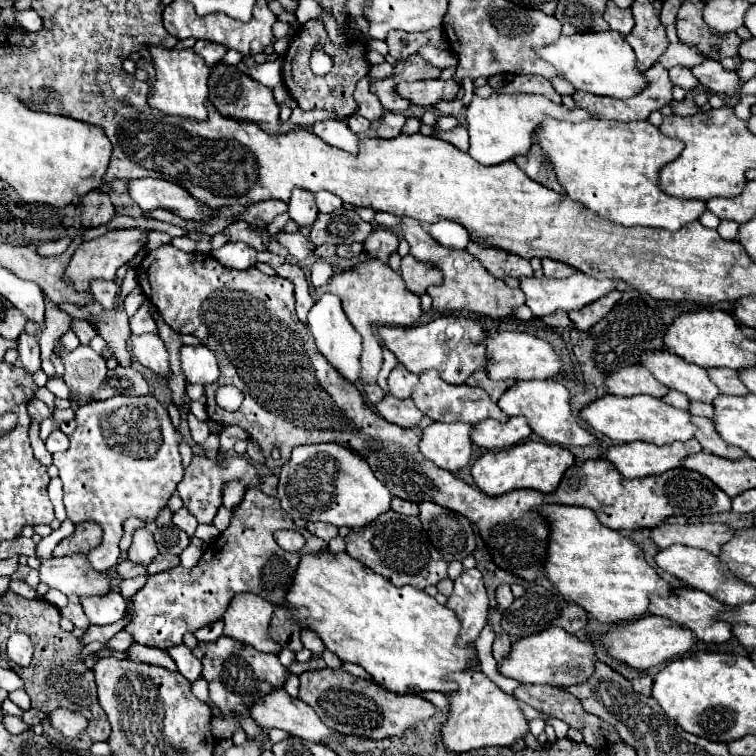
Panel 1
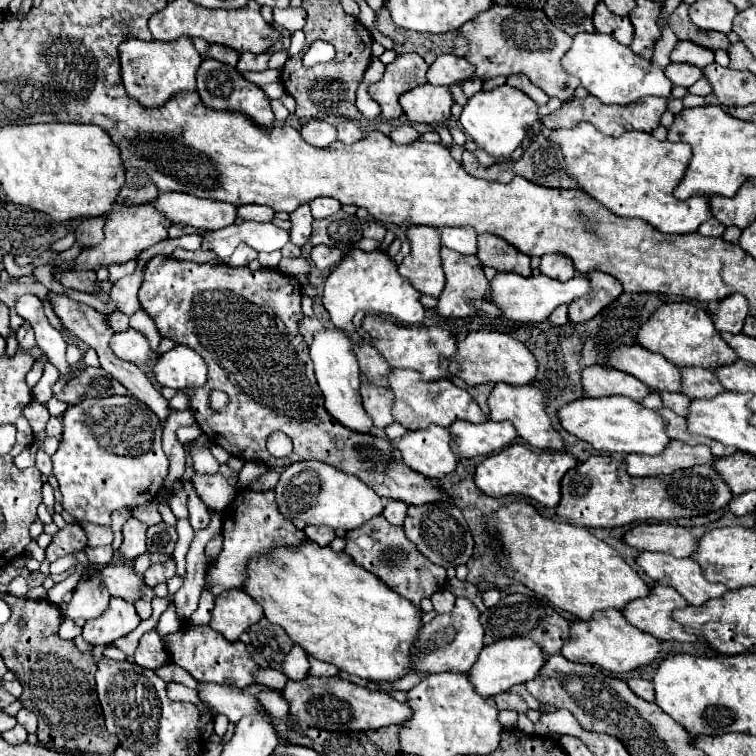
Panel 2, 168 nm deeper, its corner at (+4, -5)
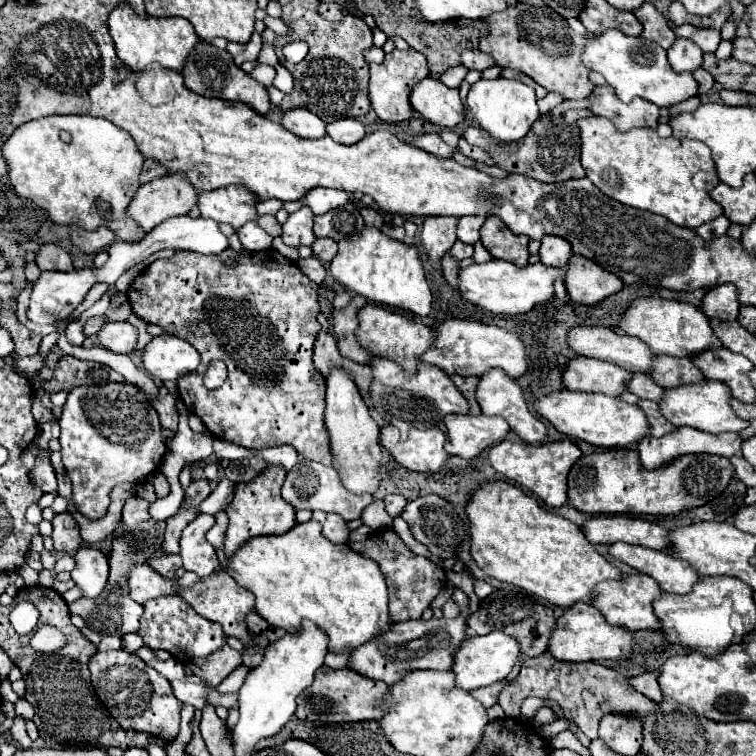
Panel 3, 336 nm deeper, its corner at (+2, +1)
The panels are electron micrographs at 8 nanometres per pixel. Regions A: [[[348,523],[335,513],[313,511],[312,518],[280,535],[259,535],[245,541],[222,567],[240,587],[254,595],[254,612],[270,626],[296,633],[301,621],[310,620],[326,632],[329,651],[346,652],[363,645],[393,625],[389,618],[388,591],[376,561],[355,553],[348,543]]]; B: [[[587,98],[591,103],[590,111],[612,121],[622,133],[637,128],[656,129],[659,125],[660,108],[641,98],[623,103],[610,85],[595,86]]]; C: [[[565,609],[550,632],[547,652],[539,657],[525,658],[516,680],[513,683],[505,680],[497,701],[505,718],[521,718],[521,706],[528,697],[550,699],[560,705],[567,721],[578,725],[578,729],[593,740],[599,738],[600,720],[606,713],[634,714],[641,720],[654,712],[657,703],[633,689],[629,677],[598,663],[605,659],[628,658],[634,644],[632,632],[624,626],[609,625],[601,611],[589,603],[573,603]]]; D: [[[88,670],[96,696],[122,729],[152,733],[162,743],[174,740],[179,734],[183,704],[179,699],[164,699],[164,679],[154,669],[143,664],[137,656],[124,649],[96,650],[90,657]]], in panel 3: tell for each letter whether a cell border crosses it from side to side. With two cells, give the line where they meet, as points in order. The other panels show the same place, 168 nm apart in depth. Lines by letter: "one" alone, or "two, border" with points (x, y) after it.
A: two, border (312, 518), (321, 527), (321, 532), (330, 540), (338, 543), (347, 542)
B: one
C: two, border (547, 652), (557, 660), (568, 662), (591, 660), (597, 662)
D: one

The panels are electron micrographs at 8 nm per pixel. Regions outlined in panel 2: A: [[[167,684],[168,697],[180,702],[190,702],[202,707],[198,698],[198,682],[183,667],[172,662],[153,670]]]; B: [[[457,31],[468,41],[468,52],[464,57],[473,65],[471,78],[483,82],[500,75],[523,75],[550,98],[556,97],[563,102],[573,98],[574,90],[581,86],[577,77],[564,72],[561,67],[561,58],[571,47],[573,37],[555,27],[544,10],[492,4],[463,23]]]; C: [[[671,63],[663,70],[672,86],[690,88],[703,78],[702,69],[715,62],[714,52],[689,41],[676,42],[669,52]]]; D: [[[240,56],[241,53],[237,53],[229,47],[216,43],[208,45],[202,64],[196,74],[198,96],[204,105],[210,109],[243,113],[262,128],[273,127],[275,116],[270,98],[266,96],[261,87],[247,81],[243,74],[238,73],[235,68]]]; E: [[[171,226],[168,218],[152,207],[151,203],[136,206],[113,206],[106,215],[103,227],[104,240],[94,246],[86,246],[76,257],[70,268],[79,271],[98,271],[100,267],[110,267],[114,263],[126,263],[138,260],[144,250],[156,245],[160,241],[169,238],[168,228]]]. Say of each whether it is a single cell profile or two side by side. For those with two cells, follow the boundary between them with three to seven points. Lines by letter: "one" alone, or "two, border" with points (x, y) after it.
A: two, border (167, 685), (172, 680), (175, 680), (196, 689)
B: one
C: two, border (671, 63), (686, 63), (701, 69)
D: two, border (203, 58), (213, 58), (234, 67)
E: one

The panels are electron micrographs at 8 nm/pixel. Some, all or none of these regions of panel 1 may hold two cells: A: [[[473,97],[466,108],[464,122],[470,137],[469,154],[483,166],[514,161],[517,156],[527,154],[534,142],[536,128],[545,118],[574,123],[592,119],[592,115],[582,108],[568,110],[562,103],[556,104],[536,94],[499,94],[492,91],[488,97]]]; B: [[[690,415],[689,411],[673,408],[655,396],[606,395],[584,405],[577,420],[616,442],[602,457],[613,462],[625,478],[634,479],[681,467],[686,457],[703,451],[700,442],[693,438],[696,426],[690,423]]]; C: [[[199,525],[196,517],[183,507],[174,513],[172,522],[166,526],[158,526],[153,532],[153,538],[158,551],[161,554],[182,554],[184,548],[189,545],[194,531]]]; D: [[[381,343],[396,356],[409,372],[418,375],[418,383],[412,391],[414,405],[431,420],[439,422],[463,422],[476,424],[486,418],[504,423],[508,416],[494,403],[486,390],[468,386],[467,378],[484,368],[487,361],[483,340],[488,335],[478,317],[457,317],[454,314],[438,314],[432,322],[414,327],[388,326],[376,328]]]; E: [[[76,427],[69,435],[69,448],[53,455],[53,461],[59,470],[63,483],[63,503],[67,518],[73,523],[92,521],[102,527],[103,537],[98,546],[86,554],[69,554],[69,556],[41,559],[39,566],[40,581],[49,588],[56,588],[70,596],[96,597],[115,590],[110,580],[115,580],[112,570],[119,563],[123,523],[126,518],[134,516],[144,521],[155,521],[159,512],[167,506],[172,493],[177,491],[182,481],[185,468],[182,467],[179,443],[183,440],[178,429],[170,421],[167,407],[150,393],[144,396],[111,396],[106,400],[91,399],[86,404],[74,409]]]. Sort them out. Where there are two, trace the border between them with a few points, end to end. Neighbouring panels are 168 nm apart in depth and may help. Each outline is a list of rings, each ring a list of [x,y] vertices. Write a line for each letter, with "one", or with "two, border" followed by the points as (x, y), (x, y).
A: one
B: two, border (692, 438), (690, 437), (683, 441), (676, 440), (664, 445), (640, 440), (616, 444)
C: two, border (172, 521), (181, 529), (190, 538)
D: two, border (418, 375), (425, 369), (433, 369), (449, 383), (466, 383)
E: two, border (87, 555), (86, 557), (90, 565), (98, 572), (109, 571)

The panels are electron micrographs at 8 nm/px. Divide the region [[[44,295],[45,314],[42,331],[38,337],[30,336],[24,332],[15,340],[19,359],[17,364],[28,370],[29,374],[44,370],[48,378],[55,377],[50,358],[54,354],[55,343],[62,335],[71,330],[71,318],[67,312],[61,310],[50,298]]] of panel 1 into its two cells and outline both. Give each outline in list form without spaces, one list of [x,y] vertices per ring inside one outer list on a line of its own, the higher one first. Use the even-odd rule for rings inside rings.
[[[46,294],[43,295],[45,300],[45,323],[40,335],[38,335],[38,339],[41,351],[41,369],[50,379],[55,377],[55,369],[50,362],[50,358],[54,354],[53,348],[55,348],[55,343],[61,339],[62,335],[71,330],[71,318],[67,312],[64,312],[57,304],[54,304]]]
[[[24,332],[15,340],[19,359],[17,364],[28,370],[29,374],[41,369],[41,351],[38,337]]]

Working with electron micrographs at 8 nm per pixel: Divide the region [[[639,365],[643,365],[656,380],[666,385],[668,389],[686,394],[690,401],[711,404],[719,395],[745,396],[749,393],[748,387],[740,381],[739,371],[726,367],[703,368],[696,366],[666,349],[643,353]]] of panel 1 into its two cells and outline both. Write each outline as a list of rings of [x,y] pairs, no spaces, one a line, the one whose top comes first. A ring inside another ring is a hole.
[[[666,349],[643,353],[639,365],[668,389],[686,394],[690,401],[711,404],[720,395],[720,390],[708,377],[707,368],[686,362]]]
[[[724,367],[708,369],[708,377],[720,390],[720,395],[745,396],[749,393],[748,387],[740,381],[739,371]]]

